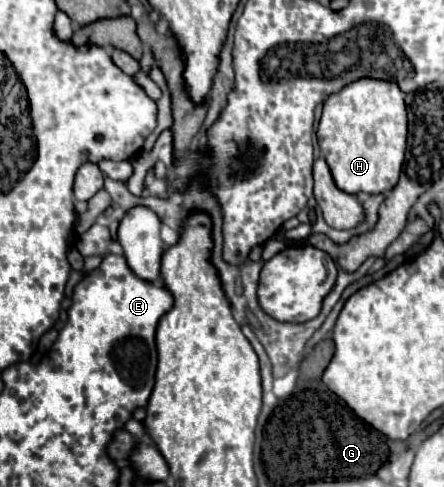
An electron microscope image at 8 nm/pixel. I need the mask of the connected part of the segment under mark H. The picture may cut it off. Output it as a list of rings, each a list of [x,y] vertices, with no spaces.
[[[362,77],[324,101],[324,113],[318,125],[318,143],[336,185],[346,193],[390,191],[400,177],[406,137],[408,119],[404,95],[392,81]]]

